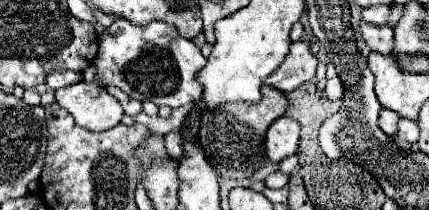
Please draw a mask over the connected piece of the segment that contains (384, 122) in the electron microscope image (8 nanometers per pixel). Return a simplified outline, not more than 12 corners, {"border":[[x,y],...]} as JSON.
{"border":[[380,109],[378,125],[386,135],[396,133],[400,115]]}

